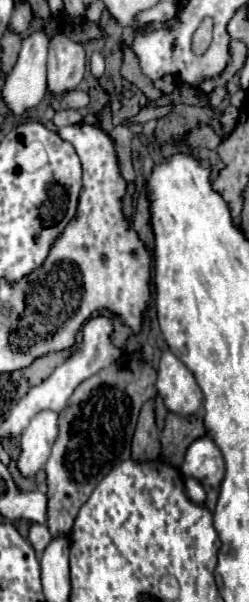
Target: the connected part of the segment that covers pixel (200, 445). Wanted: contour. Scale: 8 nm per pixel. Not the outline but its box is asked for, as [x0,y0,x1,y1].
[182,435,224,489]

